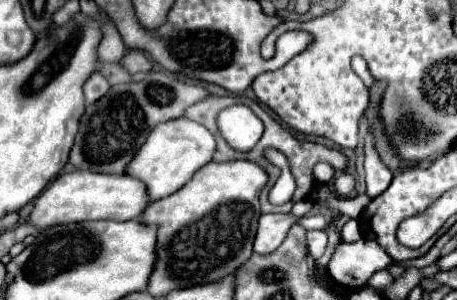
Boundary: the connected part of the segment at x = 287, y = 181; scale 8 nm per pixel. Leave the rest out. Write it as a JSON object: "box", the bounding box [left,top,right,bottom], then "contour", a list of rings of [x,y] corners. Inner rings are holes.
{"box":[269,151,293,205],"contour":[[[277,151],[277,163],[275,163],[279,169],[281,169],[281,177],[277,179],[275,187],[271,189],[269,193],[269,201],[273,201],[275,205],[281,205],[281,203],[287,203],[293,195],[293,175],[291,175],[291,167],[287,163],[287,157],[283,153]]]}

